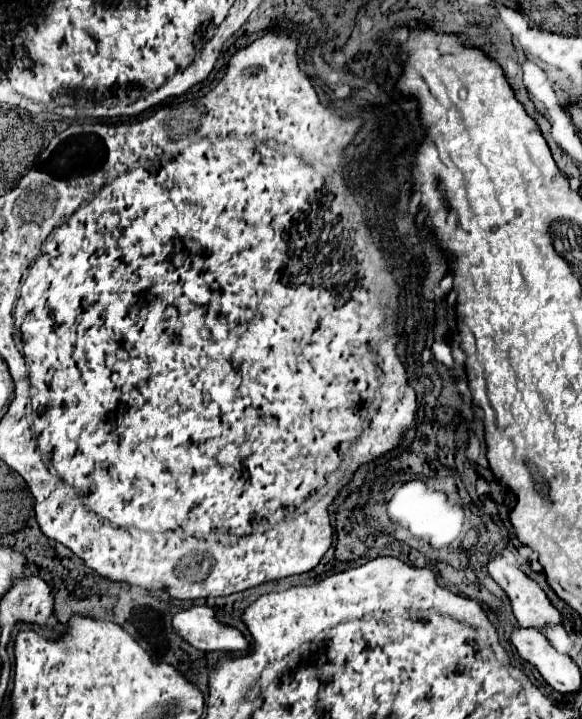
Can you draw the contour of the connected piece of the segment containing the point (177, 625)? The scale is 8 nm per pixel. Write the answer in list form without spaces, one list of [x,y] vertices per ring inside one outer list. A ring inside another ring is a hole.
[[[205,605],[175,615],[173,629],[179,637],[183,637],[199,651],[237,653],[249,649],[249,641],[245,639],[245,635],[237,627],[221,623],[217,613]]]

